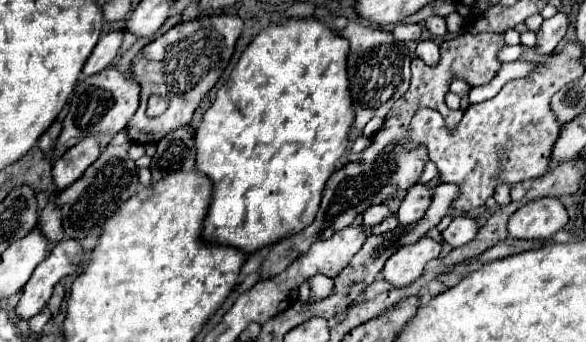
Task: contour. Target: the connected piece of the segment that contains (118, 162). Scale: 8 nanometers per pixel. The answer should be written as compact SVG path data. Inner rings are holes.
M126 129L118 131L118 135L112 137L112 141L104 147L102 155L92 163L90 169L84 171L84 175L66 187L60 193L60 205L62 205L62 229L72 239L86 239L90 235L100 235L106 219L118 211L130 195L136 195L140 191L140 179L138 179L138 167L128 159L130 149L130 137L126 135Z

